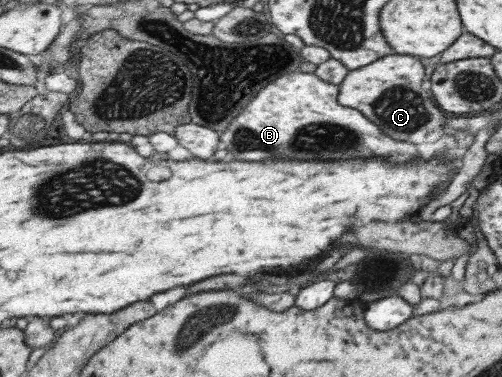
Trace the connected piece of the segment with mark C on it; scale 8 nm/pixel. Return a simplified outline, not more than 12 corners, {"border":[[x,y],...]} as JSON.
{"border":[[414,56],[349,70],[337,102],[396,141],[432,143],[445,120]]}

